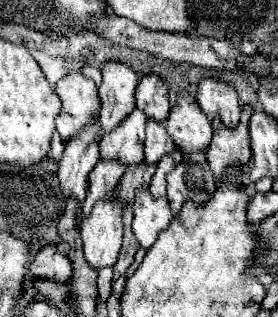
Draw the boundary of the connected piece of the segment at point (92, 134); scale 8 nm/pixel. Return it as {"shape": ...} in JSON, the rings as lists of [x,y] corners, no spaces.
{"shape":[[[96,119],[94,123],[90,123],[90,127],[84,127],[80,135],[72,135],[72,139],[64,143],[64,155],[58,163],[60,165],[58,169],[60,187],[66,197],[76,195],[80,205],[84,203],[88,173],[100,159],[98,143],[102,135],[104,135],[104,129],[100,127],[100,121]]]}

